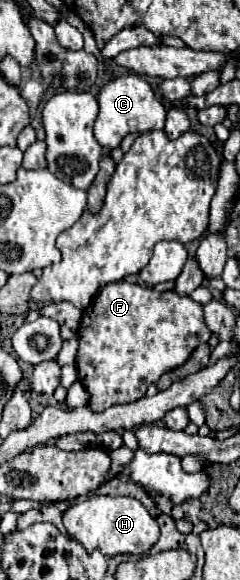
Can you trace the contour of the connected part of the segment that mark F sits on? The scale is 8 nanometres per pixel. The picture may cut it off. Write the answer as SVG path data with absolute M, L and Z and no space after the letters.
M121 280L121 282L113 282L113 284L107 284L107 286L95 296L95 300L91 302L91 306L83 310L83 318L81 318L81 326L79 326L77 370L79 370L79 382L85 386L85 390L87 390L89 396L91 396L91 402L89 402L91 410L99 412L99 410L107 410L107 408L113 406L113 404L127 404L127 402L135 402L135 400L143 398L143 396L145 396L145 390L147 390L149 384L155 384L165 372L175 370L177 366L181 366L181 364L191 356L191 352L193 352L199 344L205 344L209 338L211 338L211 332L207 330L205 320L203 320L203 306L197 304L195 300L191 300L189 296L177 296L173 290L169 290L169 292L155 292L155 290L149 288L149 286L129 284L129 282L125 282L125 280Z

